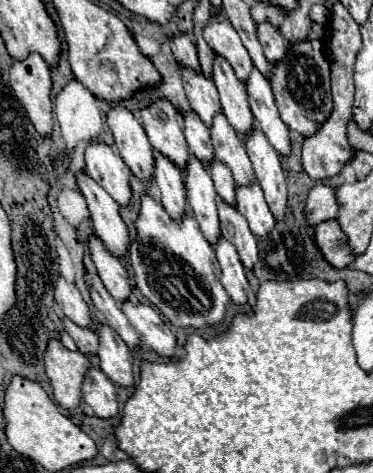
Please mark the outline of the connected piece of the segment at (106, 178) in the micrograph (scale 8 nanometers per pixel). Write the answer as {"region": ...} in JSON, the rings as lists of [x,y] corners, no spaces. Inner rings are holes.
{"region":[[[91,142],[85,150],[85,172],[121,206],[129,204],[131,170],[113,146]]]}

